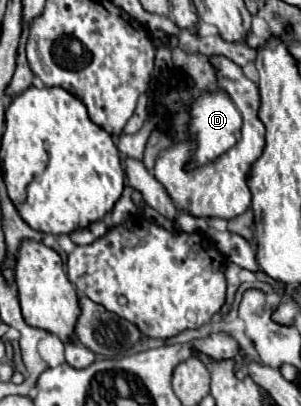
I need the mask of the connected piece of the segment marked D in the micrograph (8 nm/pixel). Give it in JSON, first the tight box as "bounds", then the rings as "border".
{"bounds":[188,91,242,167],"border":[[[222,91],[202,93],[192,105],[192,121],[190,121],[190,129],[188,129],[188,135],[198,139],[198,149],[196,149],[192,167],[210,163],[218,155],[226,153],[238,141],[240,127],[242,127],[242,117],[226,93],[222,93]]]}

